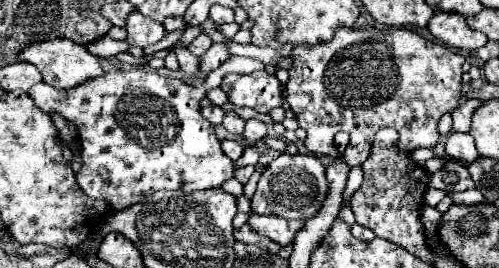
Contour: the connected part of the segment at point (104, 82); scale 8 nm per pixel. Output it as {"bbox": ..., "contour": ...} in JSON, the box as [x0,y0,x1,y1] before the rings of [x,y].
{"bbox":[29,56,265,210],"contour":[[[231,56],[227,62],[223,62],[217,70],[209,72],[207,78],[203,80],[201,86],[187,86],[185,82],[181,80],[175,80],[175,78],[167,78],[167,76],[161,76],[157,72],[145,72],[145,70],[129,70],[129,72],[107,72],[107,76],[103,76],[101,80],[91,80],[89,84],[81,84],[81,88],[73,88],[73,92],[57,92],[57,88],[41,82],[41,84],[35,84],[31,90],[29,90],[29,96],[33,98],[33,102],[37,104],[37,108],[41,112],[47,112],[47,114],[61,114],[65,120],[73,122],[79,130],[79,140],[81,140],[81,172],[77,174],[77,184],[83,188],[83,192],[91,198],[99,198],[99,200],[107,200],[115,210],[121,210],[121,208],[127,208],[129,204],[137,204],[141,202],[143,198],[151,196],[153,192],[157,190],[181,190],[181,192],[195,192],[195,190],[207,190],[207,188],[219,188],[225,180],[229,180],[233,176],[233,160],[229,160],[223,150],[221,150],[221,142],[217,140],[215,132],[213,132],[213,126],[209,124],[209,120],[205,120],[201,116],[201,108],[199,108],[199,102],[205,98],[205,94],[211,90],[211,88],[217,88],[221,84],[221,80],[235,72],[235,74],[251,74],[251,72],[257,72],[257,70],[263,70],[265,64],[259,62],[259,60],[253,60],[253,58],[241,58],[241,56]]]}

